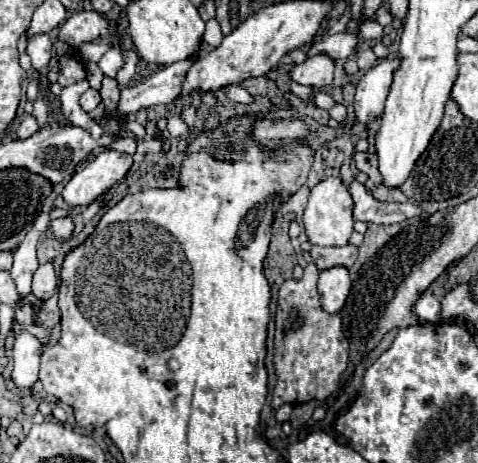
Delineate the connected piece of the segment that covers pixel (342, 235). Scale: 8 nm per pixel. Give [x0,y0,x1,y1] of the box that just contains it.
[304,177,352,245]

